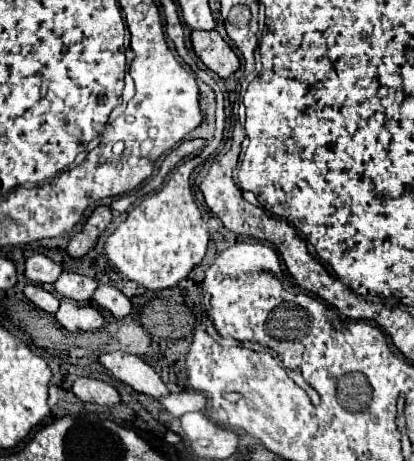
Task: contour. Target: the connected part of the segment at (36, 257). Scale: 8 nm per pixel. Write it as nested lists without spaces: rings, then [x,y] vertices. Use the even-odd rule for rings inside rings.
[[[33,254],[25,260],[25,278],[33,284],[53,284],[61,272],[61,266],[43,254]]]

